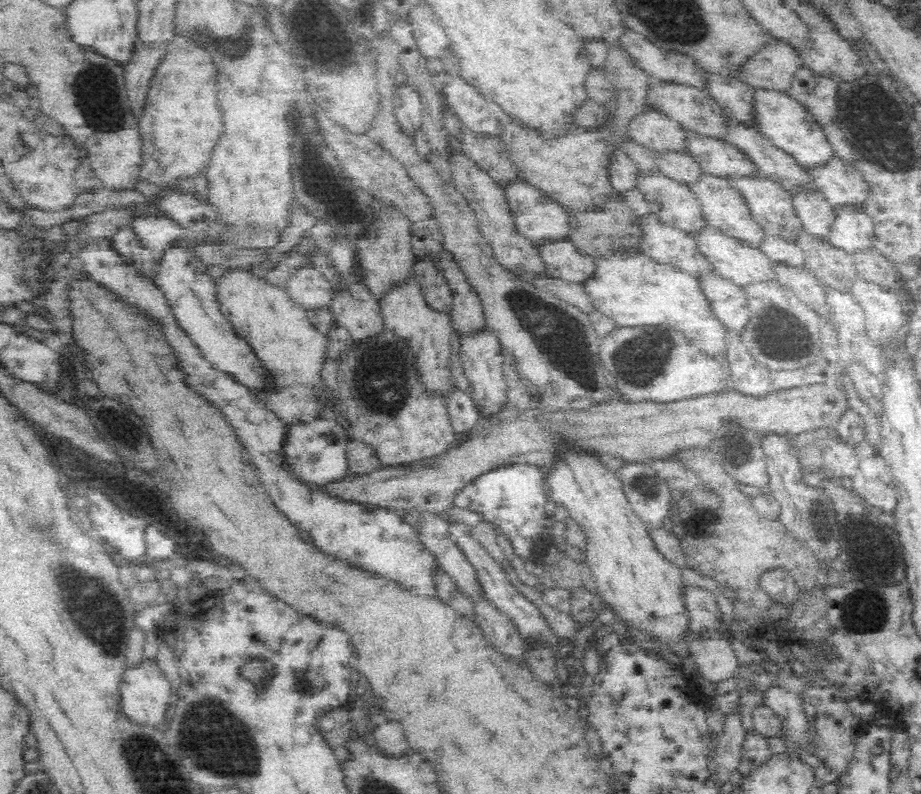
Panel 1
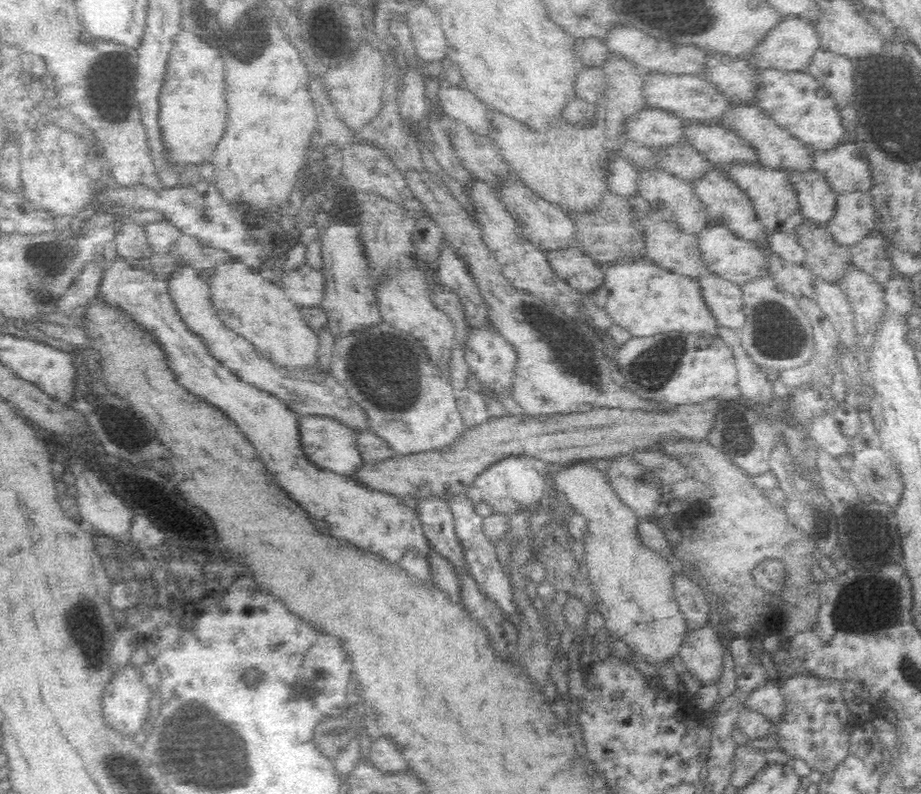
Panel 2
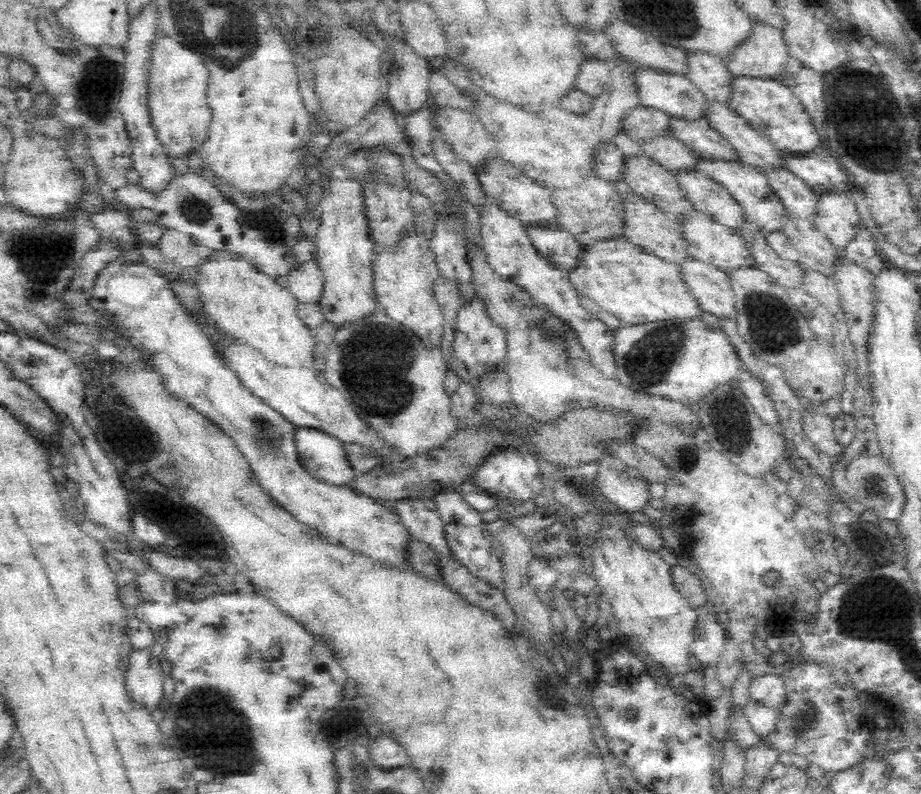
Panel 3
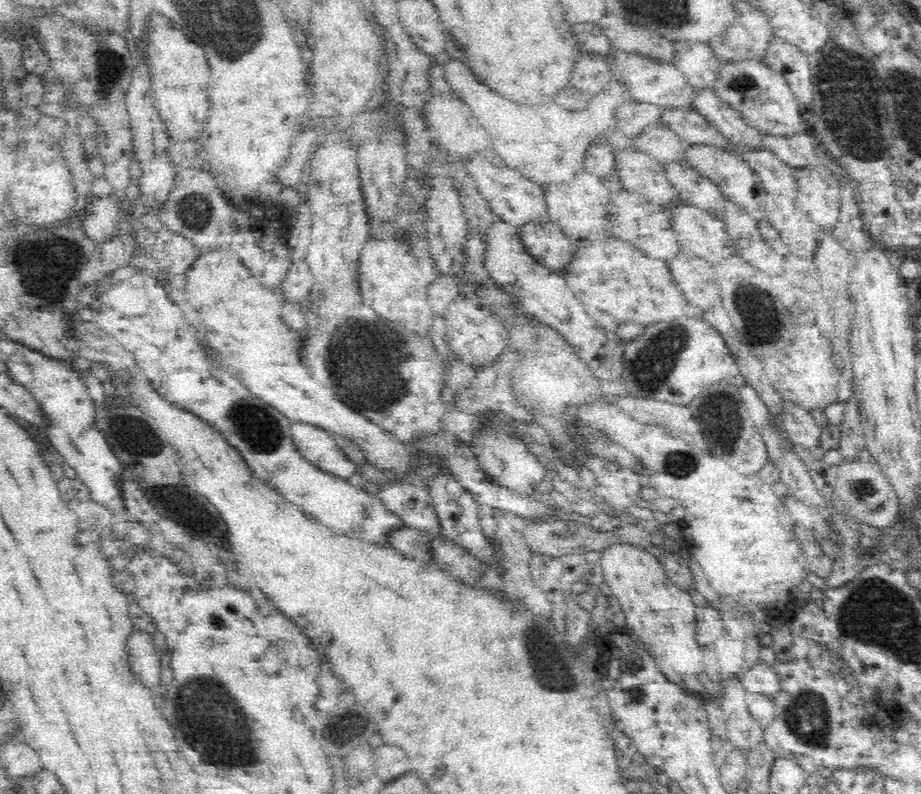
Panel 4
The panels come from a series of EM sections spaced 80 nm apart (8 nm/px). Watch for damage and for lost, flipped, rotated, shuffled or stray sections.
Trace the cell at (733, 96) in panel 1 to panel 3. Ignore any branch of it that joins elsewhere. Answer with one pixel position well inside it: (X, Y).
(710, 76)

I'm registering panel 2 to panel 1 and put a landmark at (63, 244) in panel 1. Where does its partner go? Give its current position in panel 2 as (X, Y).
(73, 248)

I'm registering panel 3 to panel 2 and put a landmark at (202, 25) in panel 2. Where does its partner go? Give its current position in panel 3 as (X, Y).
(189, 31)

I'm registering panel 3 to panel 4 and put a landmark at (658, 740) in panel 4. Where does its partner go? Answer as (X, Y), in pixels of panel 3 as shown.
(654, 758)

